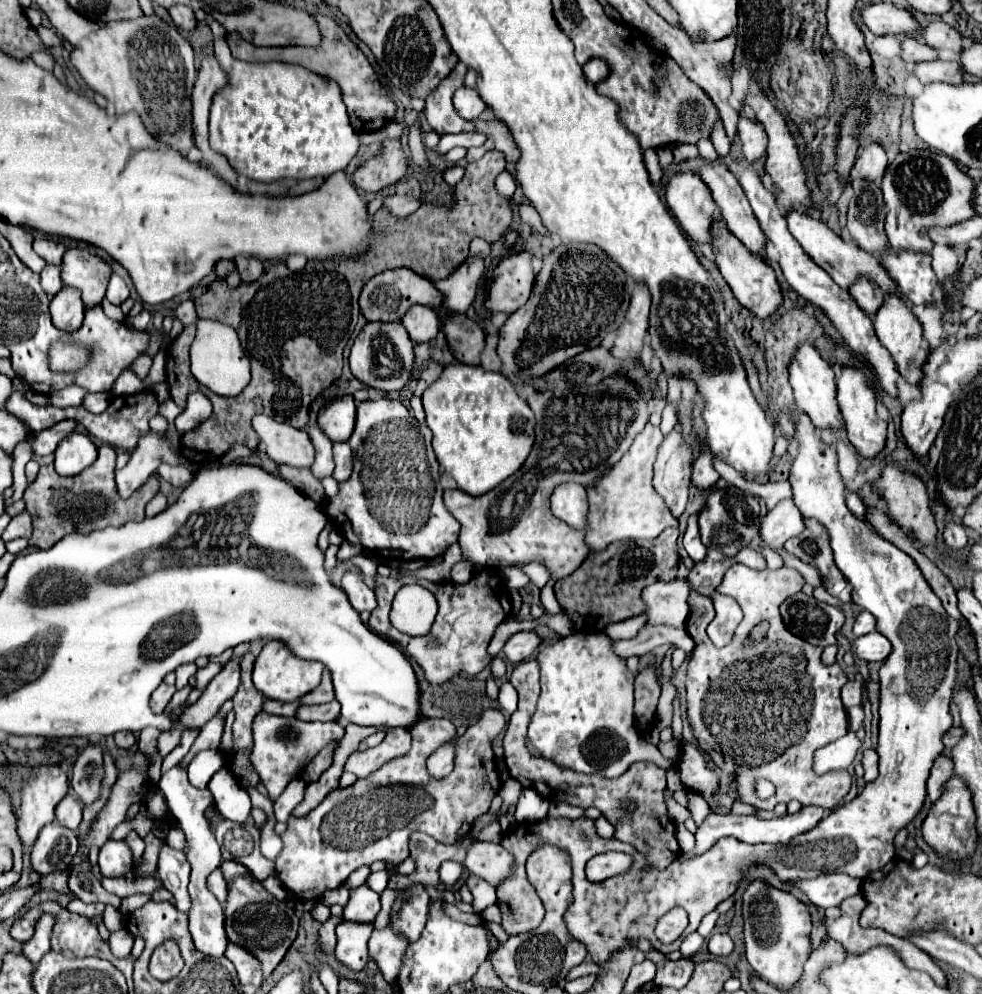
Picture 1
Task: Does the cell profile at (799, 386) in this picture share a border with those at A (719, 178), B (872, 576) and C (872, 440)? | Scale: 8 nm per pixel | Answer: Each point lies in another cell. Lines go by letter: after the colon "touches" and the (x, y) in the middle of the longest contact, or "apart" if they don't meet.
A: apart
B: touches (805, 414)
C: touches (838, 404)

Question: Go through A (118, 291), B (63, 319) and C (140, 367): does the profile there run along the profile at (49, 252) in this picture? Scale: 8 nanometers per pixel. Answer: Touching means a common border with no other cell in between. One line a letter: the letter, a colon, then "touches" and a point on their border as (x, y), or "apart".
A: apart
B: apart
C: apart

